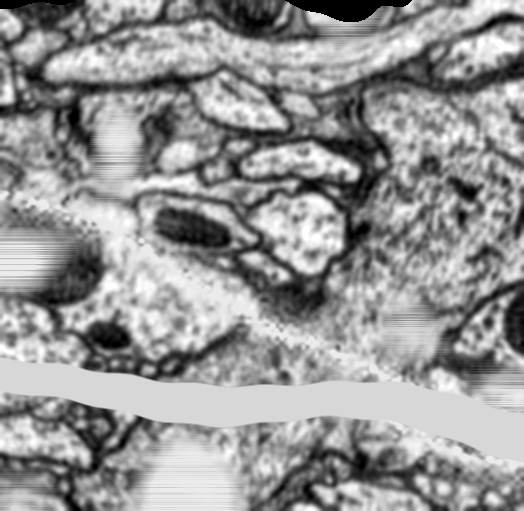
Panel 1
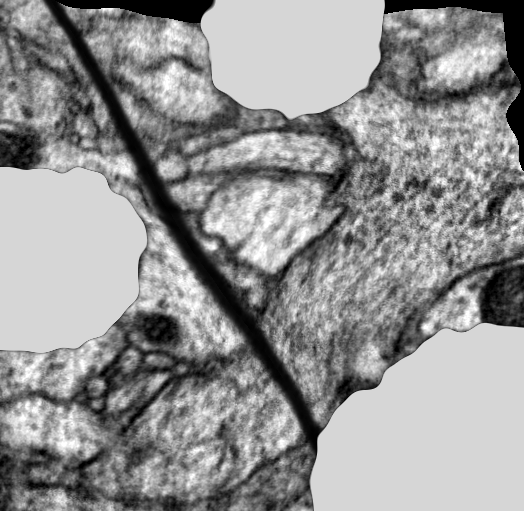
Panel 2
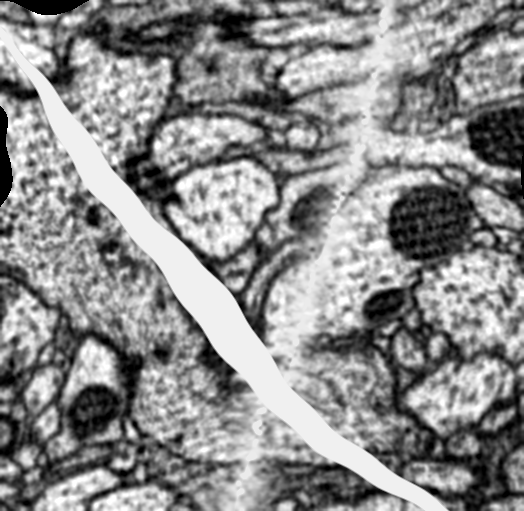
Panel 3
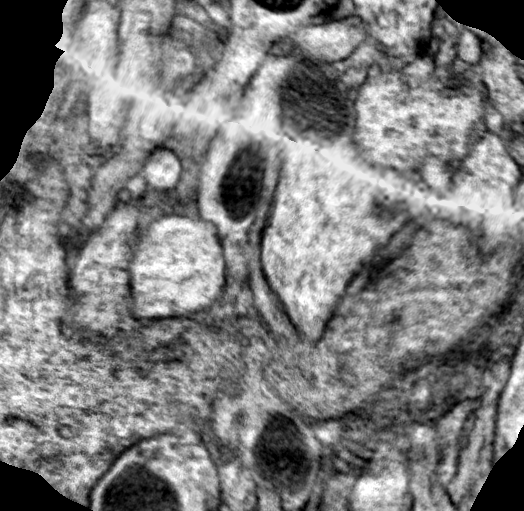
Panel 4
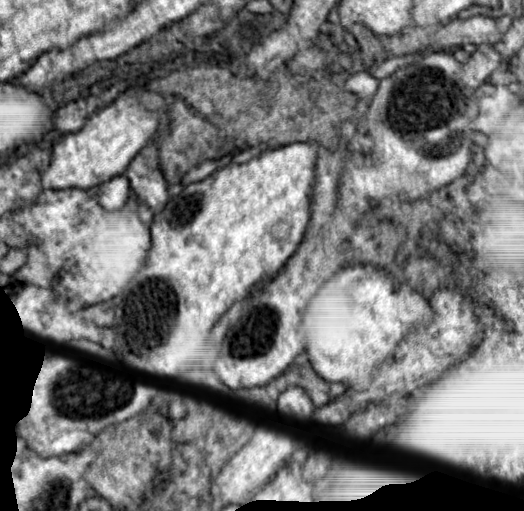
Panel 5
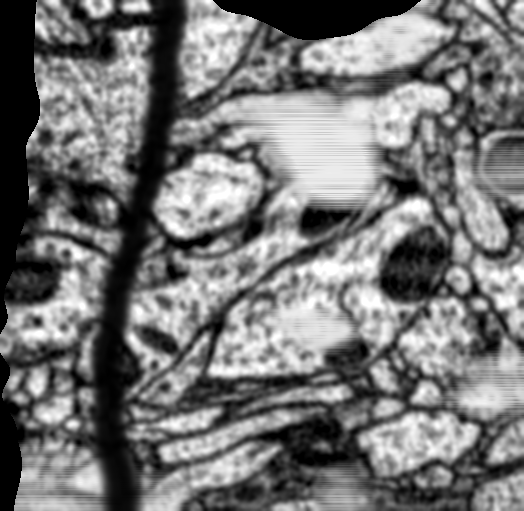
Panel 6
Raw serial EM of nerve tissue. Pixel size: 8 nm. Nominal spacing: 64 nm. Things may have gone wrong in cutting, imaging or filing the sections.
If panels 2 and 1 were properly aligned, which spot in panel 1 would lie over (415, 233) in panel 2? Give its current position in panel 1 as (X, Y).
(443, 248)

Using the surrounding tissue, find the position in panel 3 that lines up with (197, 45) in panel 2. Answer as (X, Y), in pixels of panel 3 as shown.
(293, 32)

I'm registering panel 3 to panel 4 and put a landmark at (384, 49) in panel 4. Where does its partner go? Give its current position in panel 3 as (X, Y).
(523, 247)

